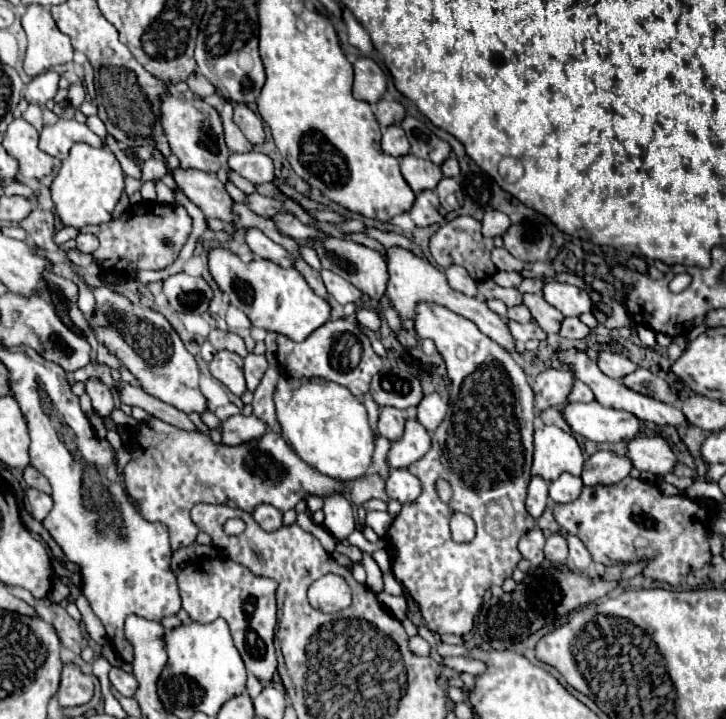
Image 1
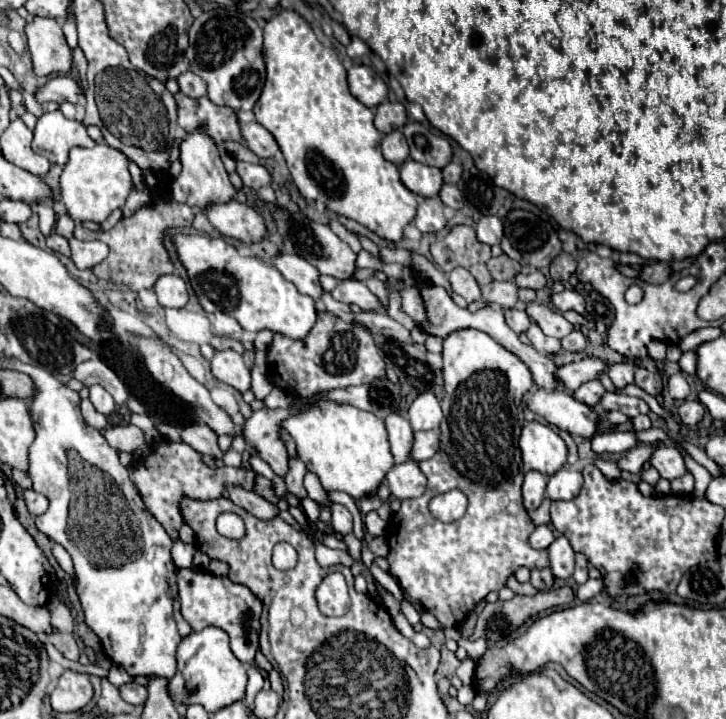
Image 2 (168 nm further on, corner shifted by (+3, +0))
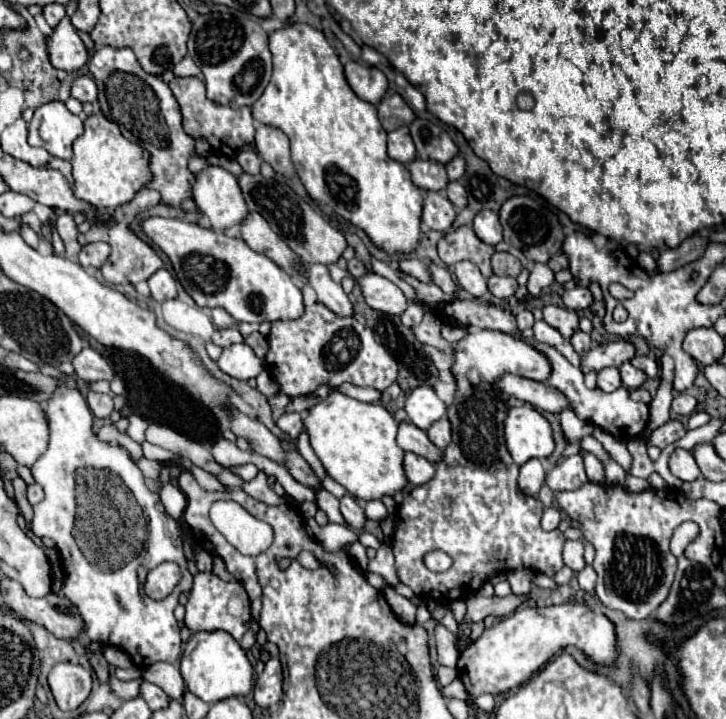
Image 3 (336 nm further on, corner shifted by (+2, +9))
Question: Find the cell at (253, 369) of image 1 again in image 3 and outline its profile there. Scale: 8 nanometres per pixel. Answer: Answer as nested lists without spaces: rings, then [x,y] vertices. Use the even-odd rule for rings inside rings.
[[[254,331],[252,335],[248,335],[246,337],[246,343],[254,349],[254,353],[260,357],[260,359],[264,359],[266,357],[266,349],[268,349],[268,341],[266,341],[266,337],[262,335],[262,333],[258,333],[258,331]]]

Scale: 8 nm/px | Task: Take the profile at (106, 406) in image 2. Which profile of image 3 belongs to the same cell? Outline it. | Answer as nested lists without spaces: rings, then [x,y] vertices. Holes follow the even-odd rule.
[[[88,383],[86,403],[88,403],[90,411],[94,413],[94,417],[98,417],[98,419],[110,419],[110,415],[112,415],[112,411],[114,411],[112,397],[108,397],[108,395],[104,395],[104,393],[92,391],[92,389],[90,389],[90,383]]]

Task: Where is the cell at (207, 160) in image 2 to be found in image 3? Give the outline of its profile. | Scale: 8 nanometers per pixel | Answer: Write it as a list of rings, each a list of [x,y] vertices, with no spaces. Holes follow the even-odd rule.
[[[206,167],[196,175],[192,189],[198,209],[210,219],[214,231],[240,225],[248,217],[238,179],[222,167]]]

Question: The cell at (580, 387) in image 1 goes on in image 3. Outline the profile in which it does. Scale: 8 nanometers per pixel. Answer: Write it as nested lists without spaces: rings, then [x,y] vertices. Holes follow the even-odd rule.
[[[606,367],[598,373],[598,387],[602,391],[614,391],[618,387],[622,387],[622,379],[620,379],[620,373],[618,373],[618,367]]]

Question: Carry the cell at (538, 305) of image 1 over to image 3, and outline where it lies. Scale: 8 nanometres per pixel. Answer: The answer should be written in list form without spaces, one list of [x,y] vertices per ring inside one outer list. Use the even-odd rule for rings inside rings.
[[[546,305],[544,307],[544,321],[550,327],[558,329],[566,339],[570,339],[574,335],[574,331],[578,331],[578,315],[576,315],[576,311],[570,311],[570,309]]]

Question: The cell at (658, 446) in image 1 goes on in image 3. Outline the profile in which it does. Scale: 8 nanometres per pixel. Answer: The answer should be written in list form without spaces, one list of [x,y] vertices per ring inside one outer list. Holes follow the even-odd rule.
[[[676,449],[670,455],[670,471],[680,481],[696,481],[700,477],[700,469],[698,469],[692,453],[686,449]]]

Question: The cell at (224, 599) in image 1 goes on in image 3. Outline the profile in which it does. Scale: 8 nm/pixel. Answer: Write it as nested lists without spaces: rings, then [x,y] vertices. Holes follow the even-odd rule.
[[[214,573],[194,575],[194,587],[188,595],[184,623],[192,633],[222,629],[230,633],[236,641],[240,641],[242,635],[250,627],[250,599],[248,599],[246,589],[240,583],[226,583]]]

